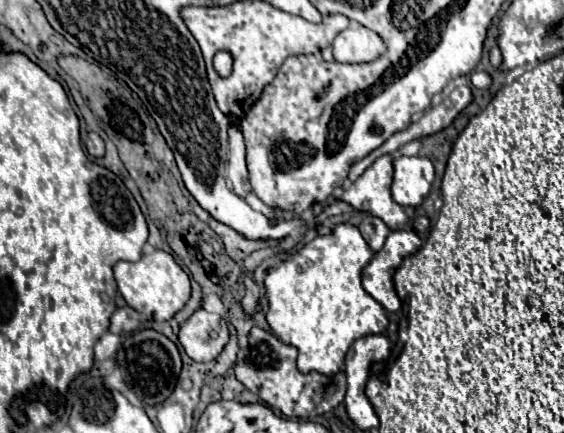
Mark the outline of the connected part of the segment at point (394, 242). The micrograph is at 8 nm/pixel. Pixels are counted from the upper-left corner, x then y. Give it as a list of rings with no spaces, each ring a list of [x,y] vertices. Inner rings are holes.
[[[410,227],[390,231],[384,247],[378,253],[374,253],[372,261],[362,269],[364,289],[390,313],[402,307],[402,301],[394,291],[392,277],[402,259],[416,253],[420,245],[420,237]]]

